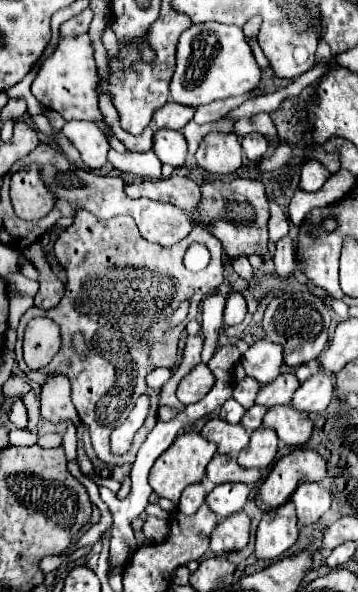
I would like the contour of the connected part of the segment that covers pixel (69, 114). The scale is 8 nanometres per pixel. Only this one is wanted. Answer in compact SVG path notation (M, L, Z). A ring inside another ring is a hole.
M89 34L63 38L59 40L59 46L51 58L47 58L31 86L33 96L47 108L59 112L65 120L103 120L103 114L99 112L99 76L95 70L95 48L89 38Z

